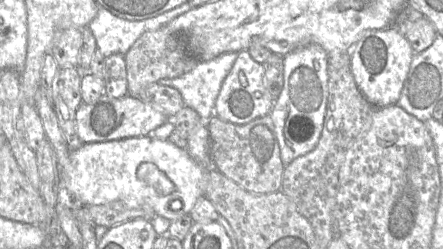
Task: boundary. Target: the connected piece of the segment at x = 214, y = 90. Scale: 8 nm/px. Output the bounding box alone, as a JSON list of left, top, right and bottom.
[158,53,238,121]

